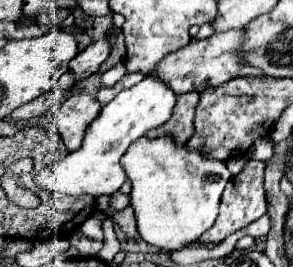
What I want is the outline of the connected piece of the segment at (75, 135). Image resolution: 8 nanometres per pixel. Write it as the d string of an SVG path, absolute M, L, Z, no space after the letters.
M73 94L59 106L55 120L69 152L81 146L85 130L97 118L99 110L101 104L89 94Z

